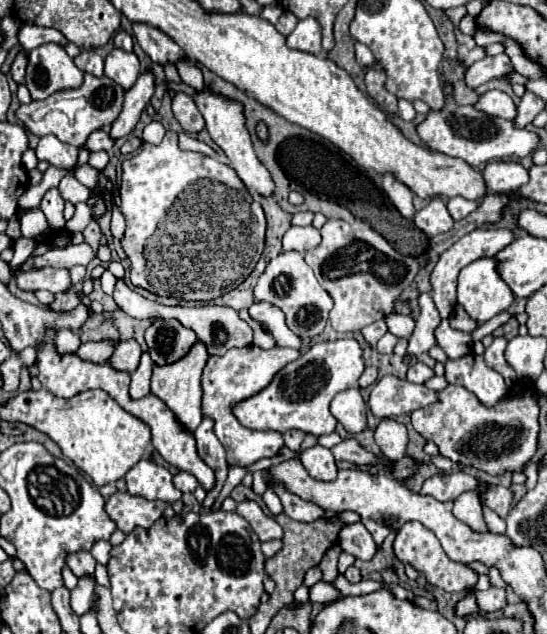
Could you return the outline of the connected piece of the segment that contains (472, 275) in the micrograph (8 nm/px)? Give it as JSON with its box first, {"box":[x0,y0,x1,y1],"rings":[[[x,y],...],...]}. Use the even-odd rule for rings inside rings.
{"box":[457,257,513,321],"rings":[[[485,257],[461,269],[457,283],[457,303],[463,305],[473,321],[489,321],[491,317],[505,311],[513,299],[513,291],[497,275],[493,259]]]}

